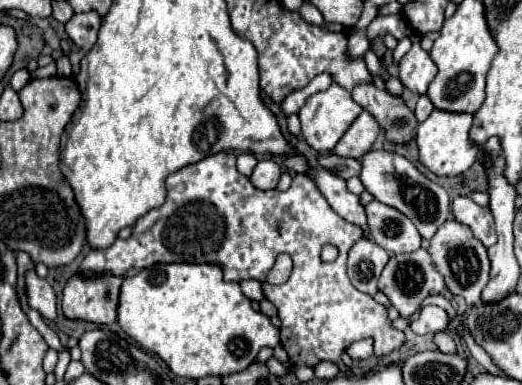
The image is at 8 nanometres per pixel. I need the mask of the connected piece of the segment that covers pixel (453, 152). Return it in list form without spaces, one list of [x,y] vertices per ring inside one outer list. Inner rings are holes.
[[[433,111],[419,127],[415,135],[419,163],[435,173],[437,177],[459,177],[463,175],[477,159],[477,147],[469,143],[471,115],[449,115],[449,111]]]

